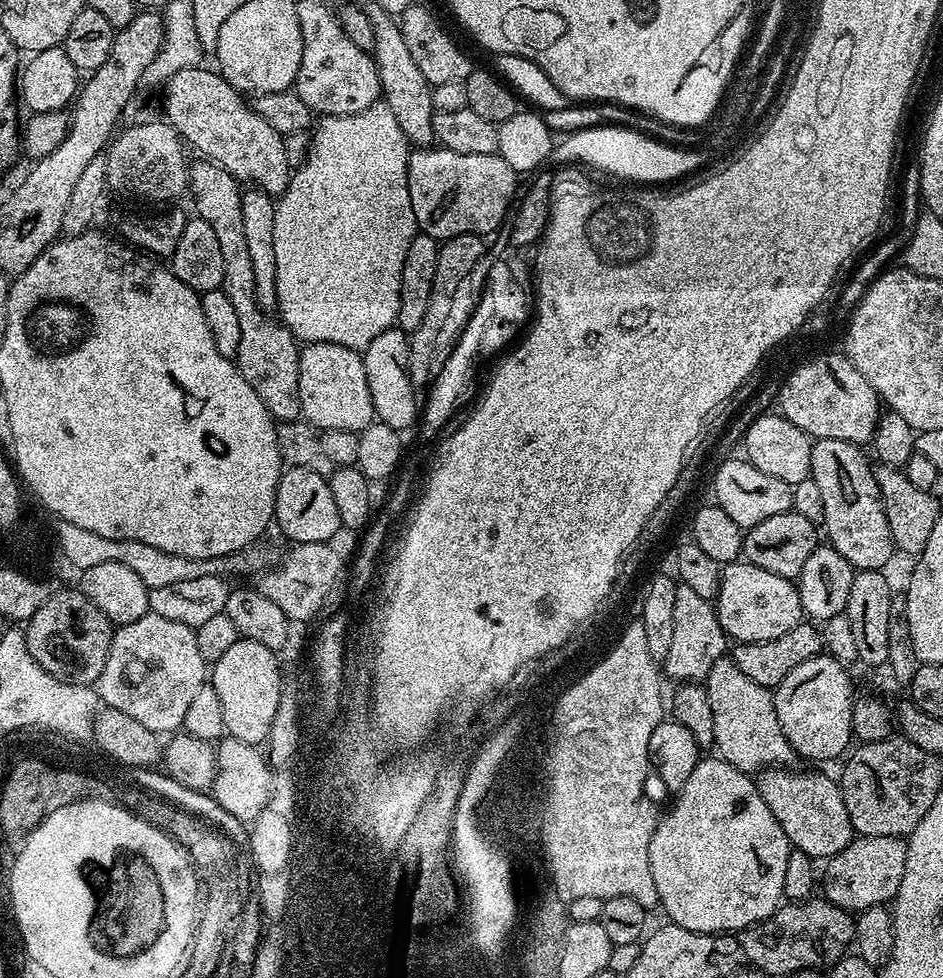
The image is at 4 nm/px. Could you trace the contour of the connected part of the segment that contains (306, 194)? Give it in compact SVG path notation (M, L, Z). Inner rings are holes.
M383 102L358 114L319 117L303 166L289 175L286 190L275 201L276 308L284 327L297 341L334 342L363 350L378 334L396 324L402 262L406 262L406 250L418 234L410 206L409 151L394 110Z

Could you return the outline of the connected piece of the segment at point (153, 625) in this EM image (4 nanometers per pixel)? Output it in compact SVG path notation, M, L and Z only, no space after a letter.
M148 611L138 622L121 624L113 631L98 693L107 707L130 714L146 730L172 734L183 725L190 701L205 682L206 665L202 654L198 654L194 629Z

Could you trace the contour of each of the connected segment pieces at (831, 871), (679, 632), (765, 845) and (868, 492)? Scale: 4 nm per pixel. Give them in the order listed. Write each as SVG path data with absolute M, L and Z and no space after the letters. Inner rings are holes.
M857 835L846 850L842 850L823 865L823 899L853 914L895 901L898 886L902 886L902 874L906 874L907 853L907 839L898 836Z
M677 587L674 596L674 635L670 641L670 654L662 662L662 672L675 682L707 681L714 662L725 659L730 641L718 622L713 601L694 594L694 590Z
M701 758L673 800L672 809L656 821L648 851L650 874L654 874L659 907L668 915L665 917L695 932L735 934L743 928L763 925L785 899L783 882L790 845L782 826L778 826L778 818L770 814L770 806L757 790L756 780L725 760Z
M817 439L812 445L810 454L810 466L812 475L810 477L814 482L818 482L818 491L822 493L822 506L824 507L824 519L822 528L828 531L827 543L846 562L850 562L853 569L856 570L880 570L885 566L891 556L894 556L894 545L890 526L886 522L886 510L882 510L882 498L878 494L878 482L873 465L868 465L868 460L863 456L861 445L851 444L846 441L832 441Z

